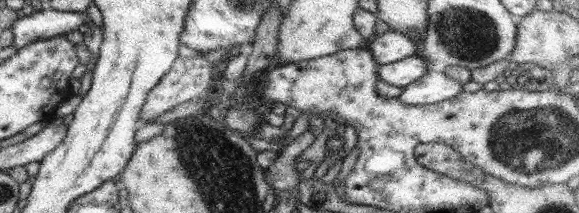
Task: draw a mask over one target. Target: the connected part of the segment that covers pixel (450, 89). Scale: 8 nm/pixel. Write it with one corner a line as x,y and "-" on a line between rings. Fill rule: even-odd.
428,69
420,79
402,89
402,94
398,99
408,105
430,105
458,96
463,92
463,87
464,85
456,83
454,79
446,77
444,73
436,73
436,71

